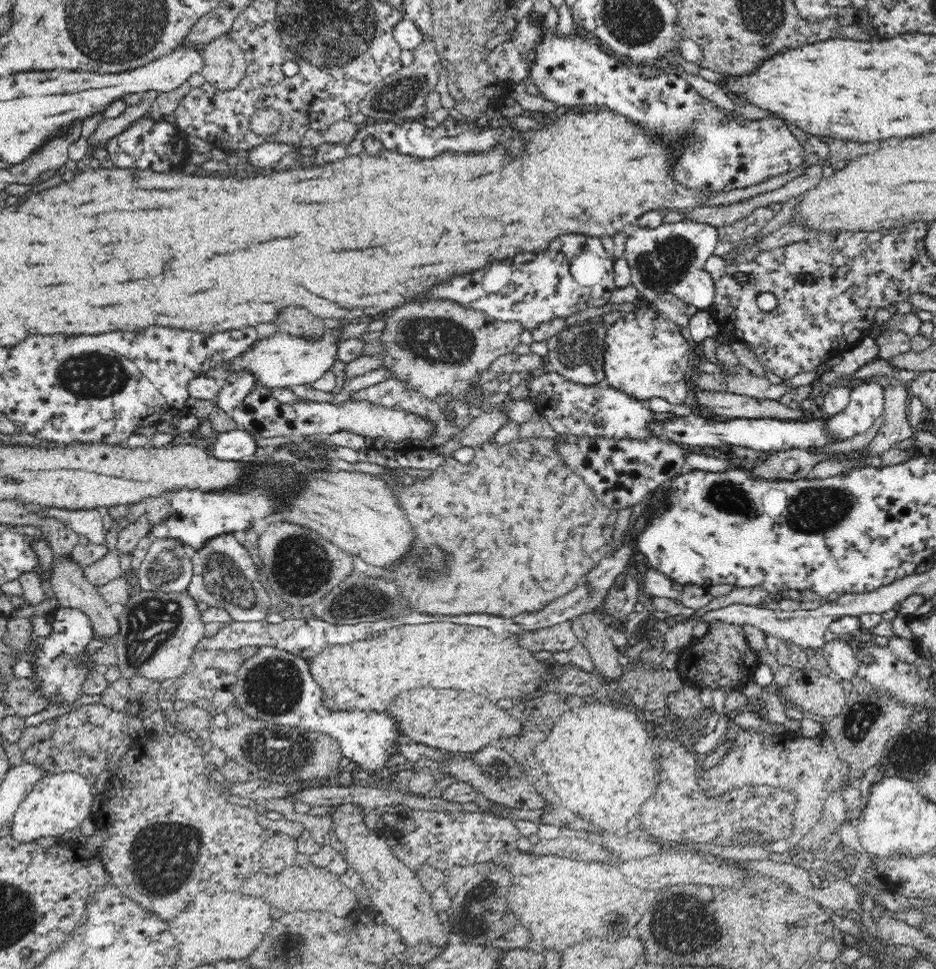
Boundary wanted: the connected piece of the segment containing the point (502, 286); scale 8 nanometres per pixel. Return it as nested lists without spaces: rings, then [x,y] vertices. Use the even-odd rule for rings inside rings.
[[[565,234],[554,239],[548,250],[538,254],[522,253],[508,260],[492,262],[478,272],[456,276],[438,284],[418,300],[453,300],[462,307],[485,312],[494,320],[519,322],[532,332],[542,322],[565,319],[585,308],[607,304],[617,288],[614,262],[598,237]]]

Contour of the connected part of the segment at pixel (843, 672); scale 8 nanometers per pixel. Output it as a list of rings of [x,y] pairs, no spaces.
[[[842,640],[828,642],[820,653],[828,660],[828,666],[840,677],[841,682],[851,681],[858,674],[856,655],[847,642],[842,642]]]

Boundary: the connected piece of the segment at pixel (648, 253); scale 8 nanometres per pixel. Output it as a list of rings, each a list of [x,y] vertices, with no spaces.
[[[686,218],[662,223],[658,228],[630,229],[623,256],[631,271],[630,283],[636,287],[638,296],[650,303],[659,294],[672,293],[692,310],[714,310],[716,287],[705,268],[718,242],[717,227]]]

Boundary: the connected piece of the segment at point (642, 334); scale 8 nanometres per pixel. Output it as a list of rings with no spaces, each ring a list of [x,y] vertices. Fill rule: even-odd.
[[[641,308],[625,314],[608,326],[603,353],[603,369],[609,386],[641,400],[664,398],[672,404],[683,404],[689,390],[687,366],[695,345],[674,321],[653,308]]]

